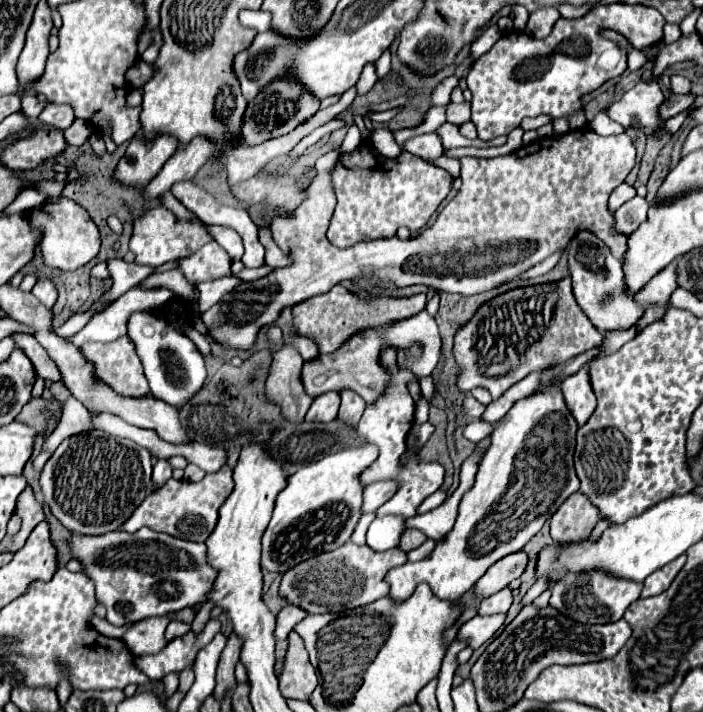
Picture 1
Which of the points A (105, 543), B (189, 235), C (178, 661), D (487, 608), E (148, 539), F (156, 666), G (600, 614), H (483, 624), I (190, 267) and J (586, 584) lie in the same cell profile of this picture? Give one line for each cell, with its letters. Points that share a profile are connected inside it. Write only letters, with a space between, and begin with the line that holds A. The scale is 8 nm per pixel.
A E
B
C F
D
G J
H
I

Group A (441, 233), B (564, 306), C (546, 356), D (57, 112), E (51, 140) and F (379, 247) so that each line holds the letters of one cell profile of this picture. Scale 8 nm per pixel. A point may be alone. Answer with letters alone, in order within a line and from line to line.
A F
B C
D
E

